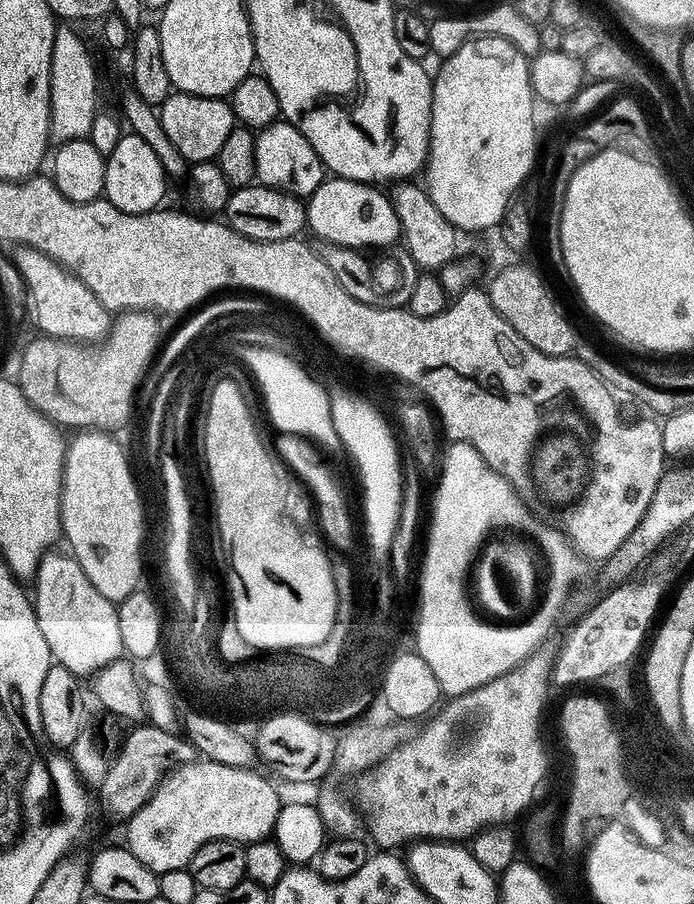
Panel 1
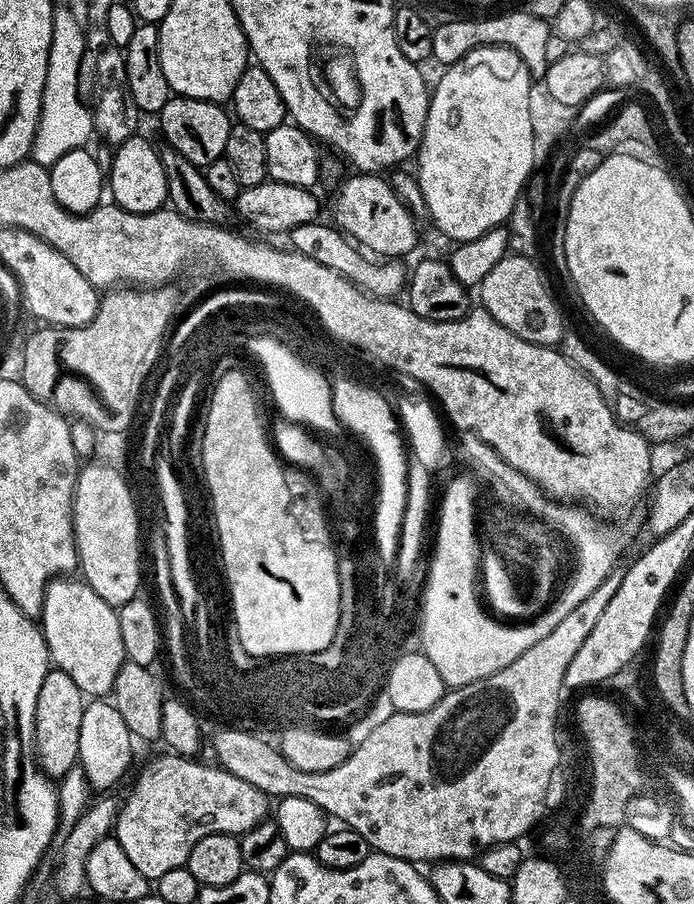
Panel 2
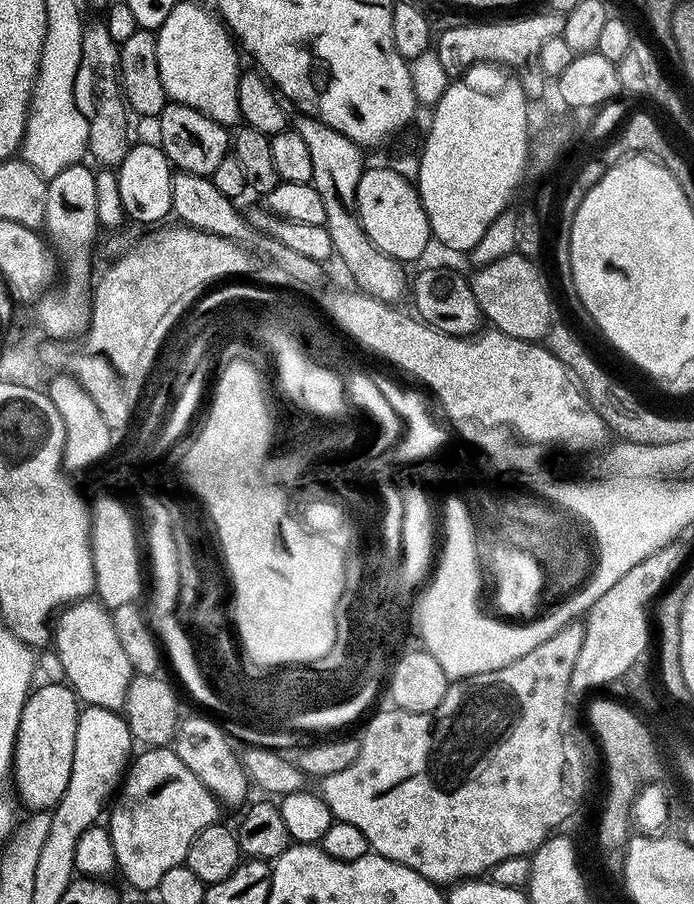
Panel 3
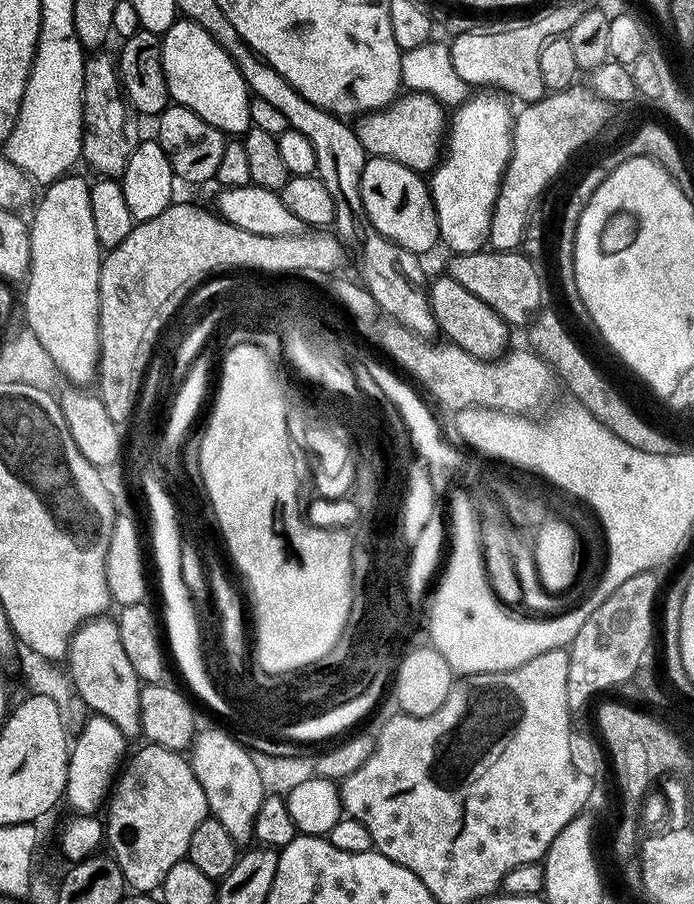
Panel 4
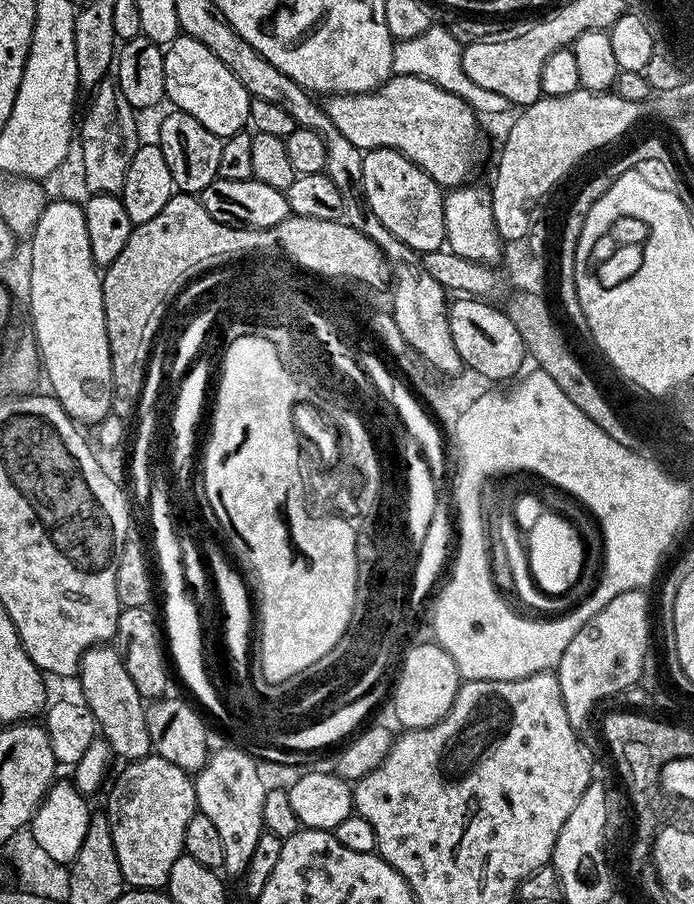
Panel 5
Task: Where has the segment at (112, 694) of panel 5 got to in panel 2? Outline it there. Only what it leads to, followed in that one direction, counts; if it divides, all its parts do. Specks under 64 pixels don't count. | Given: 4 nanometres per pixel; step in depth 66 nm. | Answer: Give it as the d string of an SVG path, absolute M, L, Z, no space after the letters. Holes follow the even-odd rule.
M57 578L44 592L42 631L48 643L51 663L65 671L77 683L85 697L104 698L118 678L118 670L126 663L122 646L122 630L118 630L118 612L103 601L83 579Z

